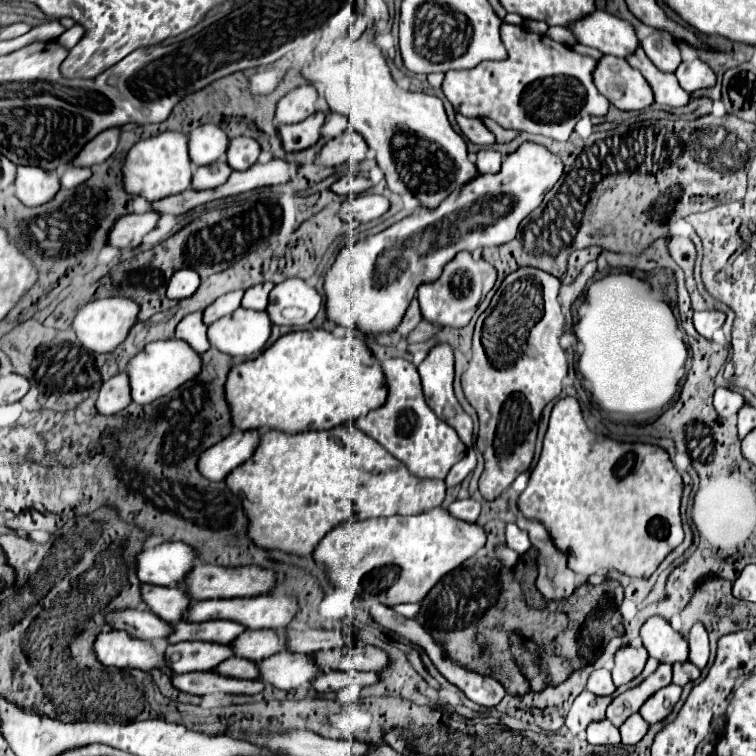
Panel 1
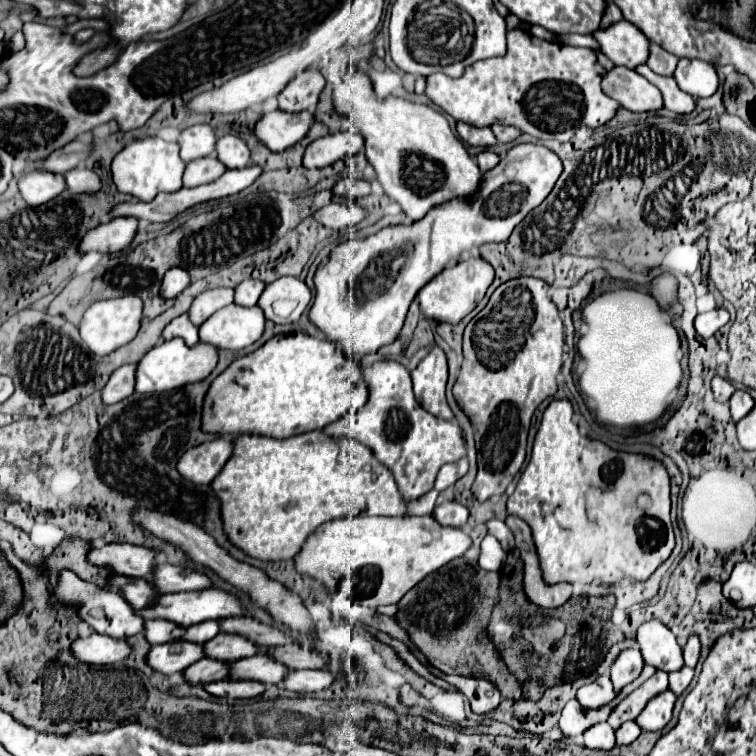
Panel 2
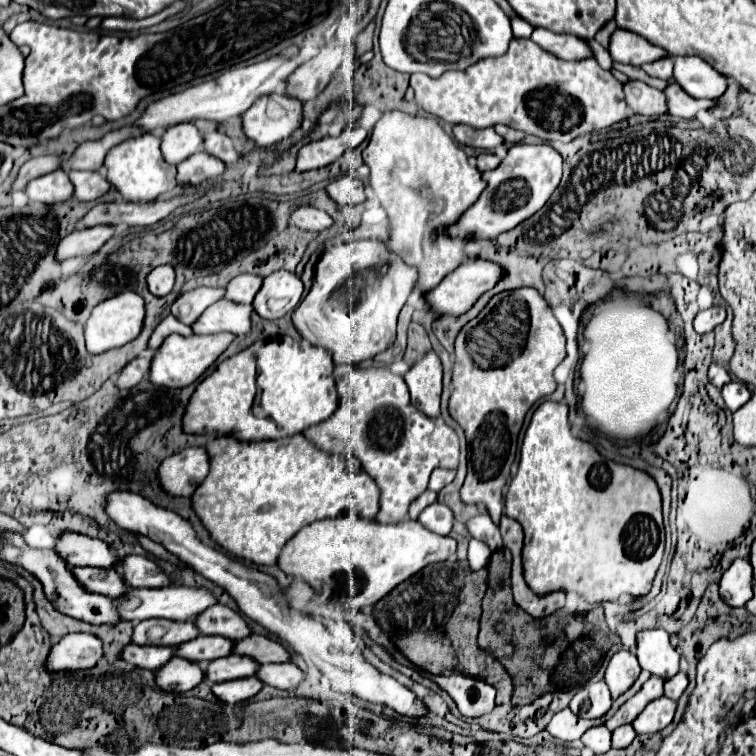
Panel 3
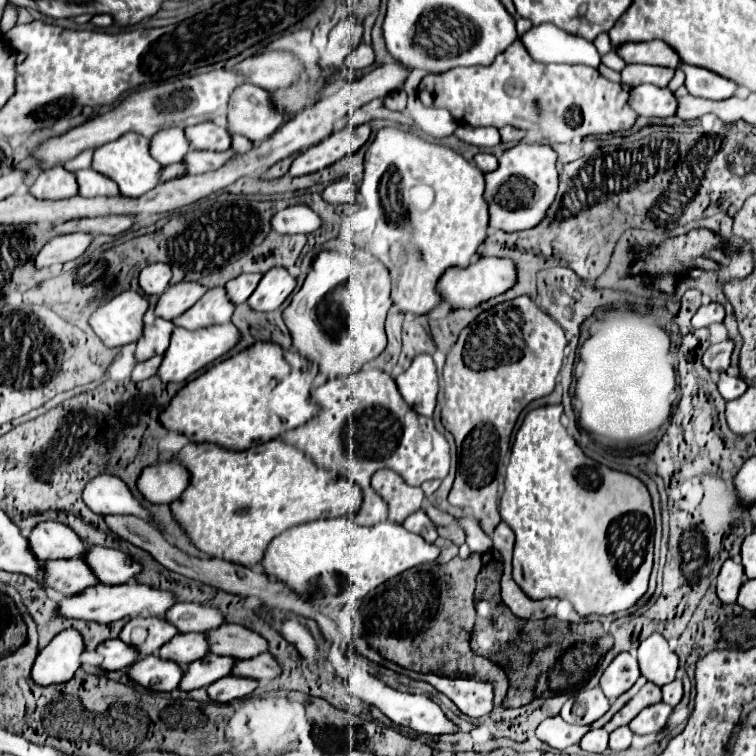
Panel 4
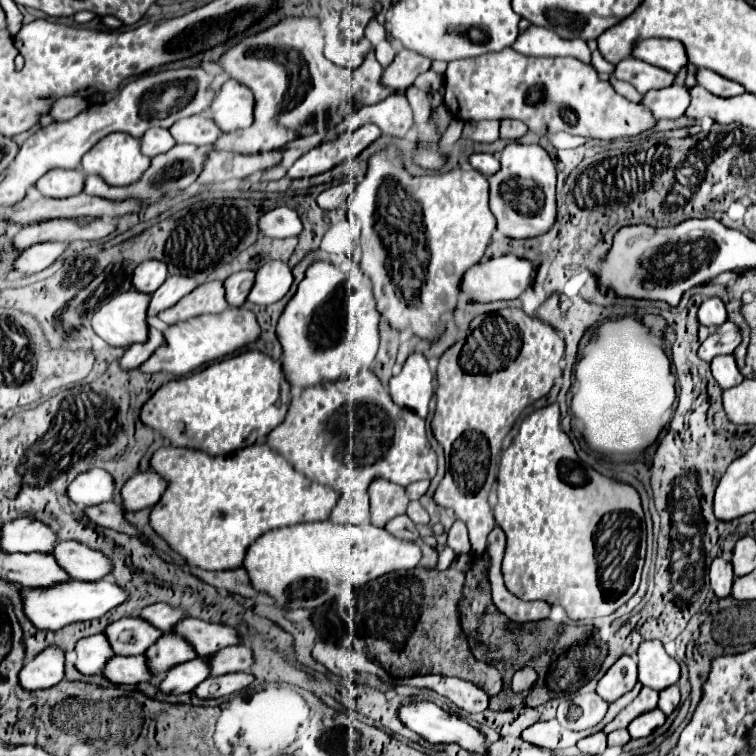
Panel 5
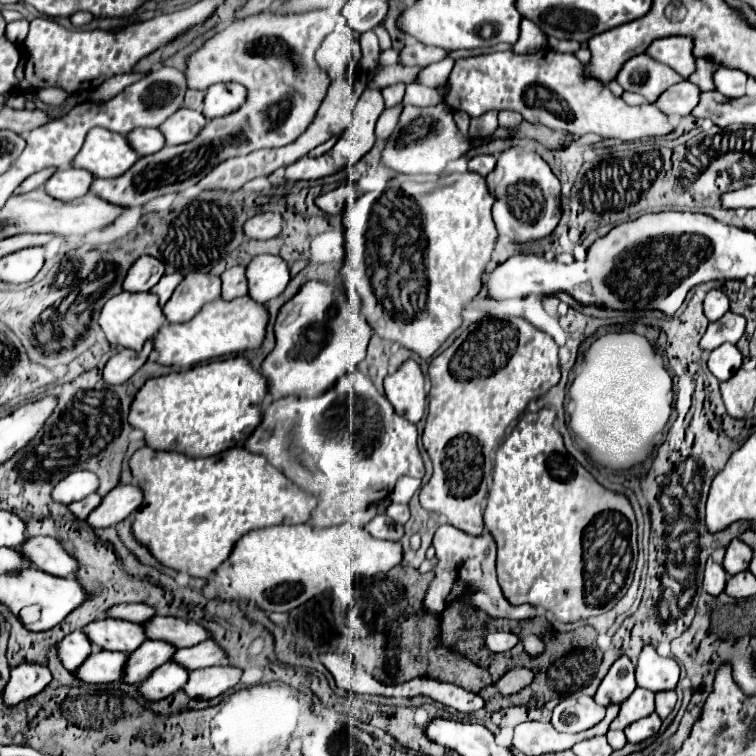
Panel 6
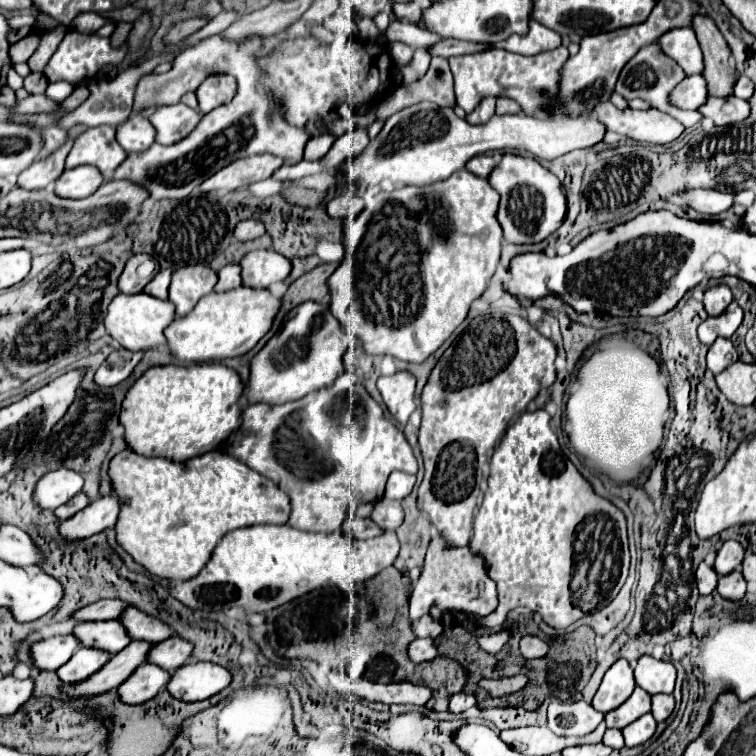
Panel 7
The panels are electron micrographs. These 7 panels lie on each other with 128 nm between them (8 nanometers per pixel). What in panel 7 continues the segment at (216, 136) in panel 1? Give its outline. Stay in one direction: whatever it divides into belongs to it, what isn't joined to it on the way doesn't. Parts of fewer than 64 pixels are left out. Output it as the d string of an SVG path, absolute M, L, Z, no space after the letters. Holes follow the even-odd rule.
M130 114L128 120L116 128L116 140L128 154L142 152L156 142L156 132L148 118L142 114Z

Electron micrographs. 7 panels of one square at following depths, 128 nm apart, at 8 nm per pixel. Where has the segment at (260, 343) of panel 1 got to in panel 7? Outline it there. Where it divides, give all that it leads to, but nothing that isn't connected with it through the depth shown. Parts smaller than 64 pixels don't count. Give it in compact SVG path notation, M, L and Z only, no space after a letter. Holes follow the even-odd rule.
M192 264L172 272L170 300L176 306L178 316L186 316L202 296L214 290L218 276L210 266Z

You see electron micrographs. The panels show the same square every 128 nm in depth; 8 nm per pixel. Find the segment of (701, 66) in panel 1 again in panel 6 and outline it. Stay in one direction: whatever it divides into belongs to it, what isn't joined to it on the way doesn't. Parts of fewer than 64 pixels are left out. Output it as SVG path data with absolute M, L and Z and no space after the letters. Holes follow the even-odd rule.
M718 68L714 72L716 90L724 96L732 96L732 98L744 96L746 94L746 80L748 80L748 76L736 68Z

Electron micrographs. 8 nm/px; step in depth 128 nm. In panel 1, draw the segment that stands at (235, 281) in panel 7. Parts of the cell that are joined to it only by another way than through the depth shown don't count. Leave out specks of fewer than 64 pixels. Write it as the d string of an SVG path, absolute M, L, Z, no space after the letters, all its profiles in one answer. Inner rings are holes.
M256 284L252 288L248 288L244 292L244 298L242 298L242 306L244 308L250 308L250 310L266 310L266 304L268 304L268 294L270 290L274 288L274 284Z

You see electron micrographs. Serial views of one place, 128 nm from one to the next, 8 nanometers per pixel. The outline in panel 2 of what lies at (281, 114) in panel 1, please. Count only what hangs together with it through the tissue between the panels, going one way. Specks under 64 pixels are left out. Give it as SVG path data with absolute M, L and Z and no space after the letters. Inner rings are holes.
M308 68L300 72L290 84L278 94L278 108L286 112L302 112L302 110L316 110L318 96L326 86L326 78L320 68Z

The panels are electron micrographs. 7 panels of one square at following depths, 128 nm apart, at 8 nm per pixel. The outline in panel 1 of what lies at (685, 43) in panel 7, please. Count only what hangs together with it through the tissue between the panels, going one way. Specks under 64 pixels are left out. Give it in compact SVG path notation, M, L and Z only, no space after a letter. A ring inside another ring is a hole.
M596 10L568 28L578 36L580 44L598 48L602 54L628 58L640 46L634 26L604 10Z

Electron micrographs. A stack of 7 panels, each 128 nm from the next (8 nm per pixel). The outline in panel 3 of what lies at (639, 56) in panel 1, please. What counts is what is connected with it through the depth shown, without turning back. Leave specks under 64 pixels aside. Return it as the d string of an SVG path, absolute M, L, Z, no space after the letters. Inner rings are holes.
M672 82L664 90L664 94L668 98L668 112L672 116L678 116L678 118L694 118L698 110L710 110L710 108L716 106L716 100L696 100L696 98L692 98L676 82Z

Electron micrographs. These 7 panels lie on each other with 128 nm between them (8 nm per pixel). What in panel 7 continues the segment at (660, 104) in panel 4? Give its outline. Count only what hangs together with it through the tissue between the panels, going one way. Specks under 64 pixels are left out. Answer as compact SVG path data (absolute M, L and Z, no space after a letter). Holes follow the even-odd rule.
M686 76L672 90L672 104L684 110L698 110L708 98L706 80L702 76Z

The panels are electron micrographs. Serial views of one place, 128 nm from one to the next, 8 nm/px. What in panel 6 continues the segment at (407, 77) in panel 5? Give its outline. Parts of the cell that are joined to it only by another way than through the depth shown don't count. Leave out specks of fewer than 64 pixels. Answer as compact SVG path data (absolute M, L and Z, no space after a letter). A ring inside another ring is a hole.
M408 42L400 52L400 64L404 64L404 66L428 66L432 62L440 62L448 54L450 54L450 50L444 50L444 48L426 46L420 42Z

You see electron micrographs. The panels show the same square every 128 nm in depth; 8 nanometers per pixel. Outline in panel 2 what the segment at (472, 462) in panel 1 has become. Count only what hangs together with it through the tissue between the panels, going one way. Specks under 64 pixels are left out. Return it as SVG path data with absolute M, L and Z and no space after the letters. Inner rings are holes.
M466 458L458 460L458 462L454 462L454 464L446 464L446 466L442 466L442 468L438 470L434 488L440 492L440 490L452 486L458 478L462 478L462 476L466 474L466 470L468 470L468 460L466 460Z

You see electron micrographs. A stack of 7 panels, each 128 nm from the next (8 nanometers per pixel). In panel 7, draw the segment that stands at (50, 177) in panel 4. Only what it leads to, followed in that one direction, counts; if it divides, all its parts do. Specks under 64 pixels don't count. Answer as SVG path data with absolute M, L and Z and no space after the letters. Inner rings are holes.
M80 166L64 170L54 182L54 192L62 198L84 198L94 194L104 184L104 176L94 166Z

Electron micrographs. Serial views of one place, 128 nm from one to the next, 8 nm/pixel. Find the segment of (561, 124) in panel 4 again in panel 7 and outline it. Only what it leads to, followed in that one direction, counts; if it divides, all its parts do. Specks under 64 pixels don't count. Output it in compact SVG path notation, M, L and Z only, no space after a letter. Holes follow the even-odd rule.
M566 46L540 52L536 56L522 56L512 54L506 50L492 48L488 52L466 54L466 56L452 56L450 70L454 74L454 90L456 90L456 104L466 112L472 112L484 96L508 96L516 100L526 114L532 114L542 108L550 108L556 100L556 82L560 80L560 64L568 60ZM604 102L594 108L594 114L600 122L606 124L606 130L626 134L636 142L670 144L686 130L676 118L656 108L618 110L614 104Z

